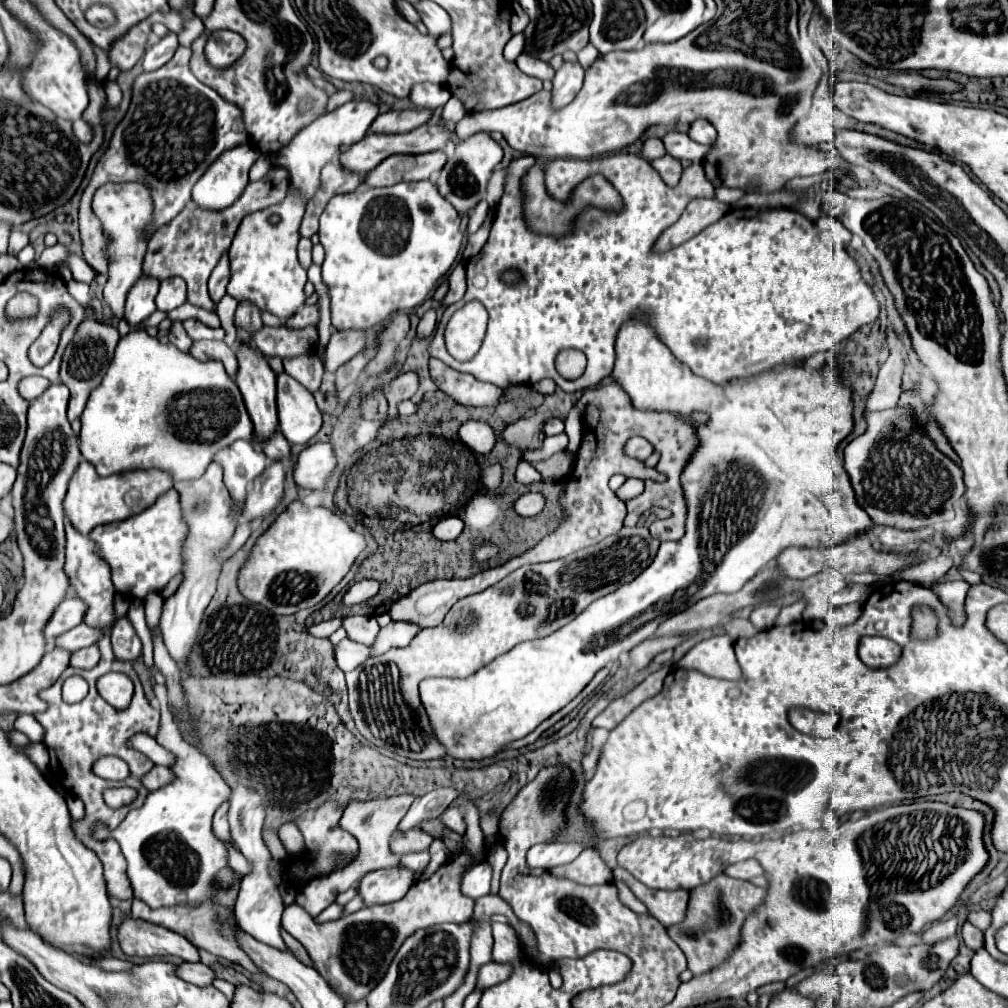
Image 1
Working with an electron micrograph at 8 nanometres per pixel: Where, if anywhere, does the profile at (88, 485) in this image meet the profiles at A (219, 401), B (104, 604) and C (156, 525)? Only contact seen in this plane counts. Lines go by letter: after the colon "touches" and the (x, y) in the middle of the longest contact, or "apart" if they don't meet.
A: touches (128, 470)
B: touches (75, 527)
C: touches (132, 514)

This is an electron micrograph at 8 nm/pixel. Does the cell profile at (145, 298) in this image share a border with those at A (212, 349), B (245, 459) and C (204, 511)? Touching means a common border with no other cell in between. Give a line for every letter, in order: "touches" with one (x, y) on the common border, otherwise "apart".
A: apart
B: apart
C: apart

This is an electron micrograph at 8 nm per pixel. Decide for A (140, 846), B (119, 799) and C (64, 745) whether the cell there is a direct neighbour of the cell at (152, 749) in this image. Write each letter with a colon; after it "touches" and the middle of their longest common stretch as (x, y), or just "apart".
A: touches (166, 751)
B: apart
C: touches (138, 750)

